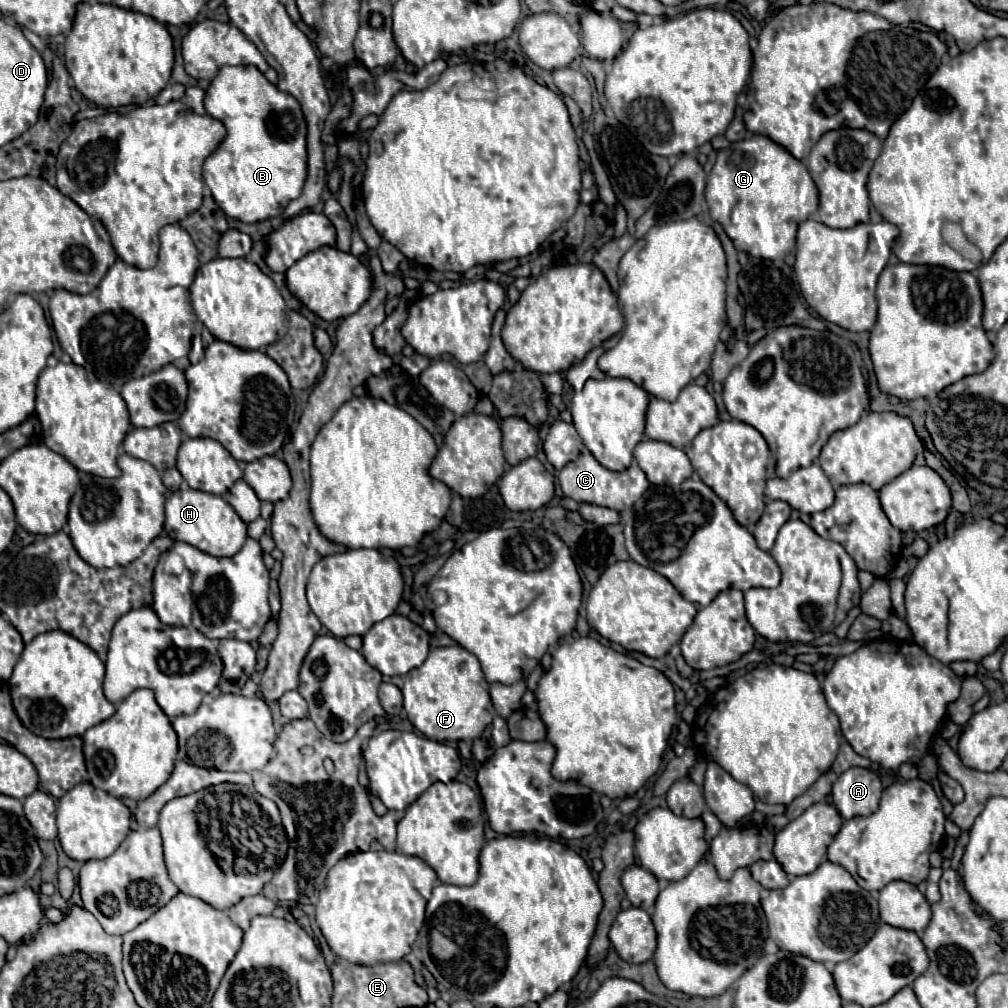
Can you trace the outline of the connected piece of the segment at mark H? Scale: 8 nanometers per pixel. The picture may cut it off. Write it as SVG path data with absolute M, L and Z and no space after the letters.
M190 487L178 489L166 499L164 529L170 537L174 537L174 541L184 541L214 557L232 557L246 541L246 523L238 517L228 501L224 501L220 495L196 491Z

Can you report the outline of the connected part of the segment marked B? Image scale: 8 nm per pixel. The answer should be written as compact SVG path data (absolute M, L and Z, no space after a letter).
M240 65L222 67L218 71L204 95L204 107L206 113L222 121L228 131L218 149L202 165L204 183L210 187L218 207L228 217L244 223L256 223L270 217L278 217L286 209L286 205L302 193L308 173L306 121L300 103L290 93L282 93L276 85L264 79L264 75L254 65Z

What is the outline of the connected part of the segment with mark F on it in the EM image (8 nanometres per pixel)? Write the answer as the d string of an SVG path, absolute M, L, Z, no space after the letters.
M434 647L428 659L404 675L404 711L424 737L434 741L474 741L492 723L496 711L478 659L464 647Z

